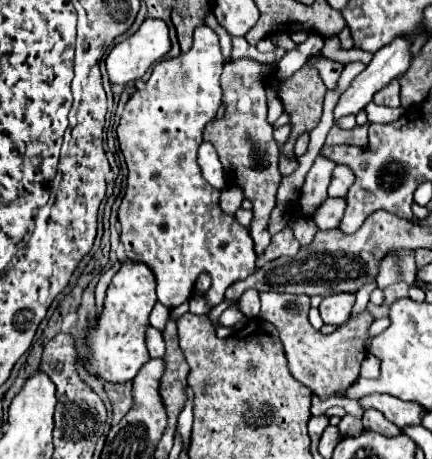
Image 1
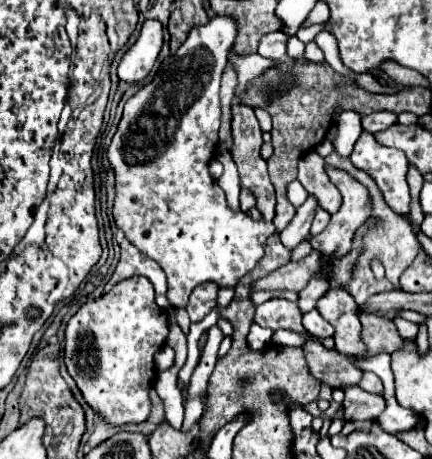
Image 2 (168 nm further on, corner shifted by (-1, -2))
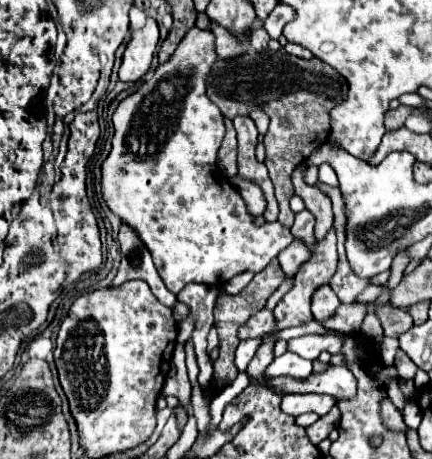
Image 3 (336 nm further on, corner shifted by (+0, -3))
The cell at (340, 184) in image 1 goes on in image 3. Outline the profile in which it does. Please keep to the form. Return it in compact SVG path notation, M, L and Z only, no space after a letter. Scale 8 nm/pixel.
M298 167L292 175L292 185L294 185L294 193L298 197L302 197L306 209L314 215L316 225L314 225L314 237L316 243L328 233L328 229L332 227L332 207L330 207L330 199L318 189L318 187L306 187L304 179L302 179L304 167Z

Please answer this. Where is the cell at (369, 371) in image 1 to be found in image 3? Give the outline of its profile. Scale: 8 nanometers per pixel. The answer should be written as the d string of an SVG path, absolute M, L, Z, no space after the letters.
M384 399L384 401L382 401L382 419L384 419L384 423L386 423L390 429L406 431L406 423L404 423L402 415L398 413L398 409L392 405L390 399Z

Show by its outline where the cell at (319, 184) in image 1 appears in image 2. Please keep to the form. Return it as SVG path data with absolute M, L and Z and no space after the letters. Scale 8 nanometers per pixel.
M309 198L297 208L297 214L295 218L291 220L291 224L281 232L281 242L287 246L287 248L295 248L303 238L309 236L309 228L311 228L311 222L313 222L313 216L315 216L315 210L317 210L317 202L315 198Z

